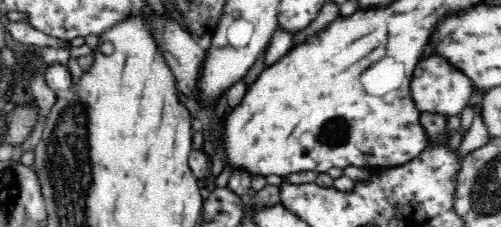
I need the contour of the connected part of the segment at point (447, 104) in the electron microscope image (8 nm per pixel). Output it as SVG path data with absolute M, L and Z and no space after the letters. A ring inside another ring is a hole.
M437 54L430 55L416 65L410 81L409 91L413 104L417 106L419 113L433 113L445 116L445 118L459 116L467 107L474 89L473 82L465 76L461 70L441 58Z

